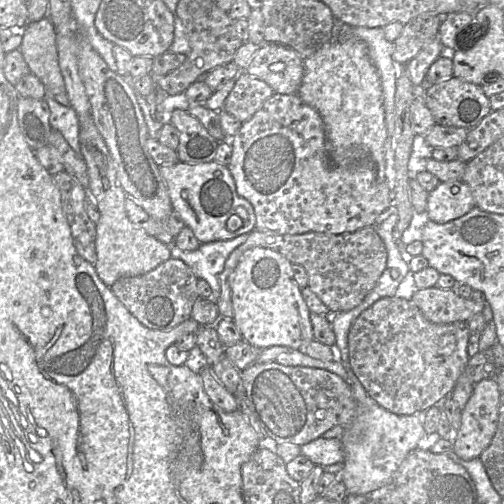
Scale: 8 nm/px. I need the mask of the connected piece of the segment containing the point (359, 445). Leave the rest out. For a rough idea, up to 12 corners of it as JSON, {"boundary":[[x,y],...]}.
{"boundary":[[342,366],[356,415],[341,438],[348,494],[390,488],[426,434],[426,411],[399,415]]}

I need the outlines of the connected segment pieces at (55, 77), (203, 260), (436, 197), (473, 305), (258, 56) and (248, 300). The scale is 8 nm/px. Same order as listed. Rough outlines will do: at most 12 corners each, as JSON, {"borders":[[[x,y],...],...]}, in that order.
{"borders":[[[48,17],[28,23],[19,48],[49,95],[66,92],[56,30]],[[249,234],[202,243],[193,251],[170,246],[198,279],[211,287],[219,298],[220,273],[234,249]],[[449,180],[429,192],[427,214],[445,224],[473,207],[471,188]],[[418,289],[411,302],[435,324],[466,322],[485,304],[454,289]],[[266,43],[245,72],[277,94],[297,94],[303,58]],[[256,247],[230,276],[233,321],[264,350],[313,337],[292,263]]]}

